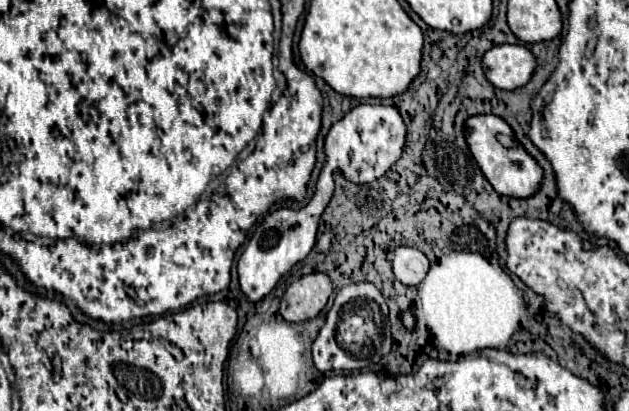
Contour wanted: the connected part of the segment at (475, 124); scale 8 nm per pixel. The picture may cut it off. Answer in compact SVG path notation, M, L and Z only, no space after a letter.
M493 114L491 116L471 116L471 120L467 120L467 126L471 130L467 134L471 154L475 162L479 164L479 168L483 170L485 178L491 182L491 186L499 194L511 196L511 198L529 198L539 190L543 182L541 166L521 144L517 144L511 126L503 118L493 116Z

